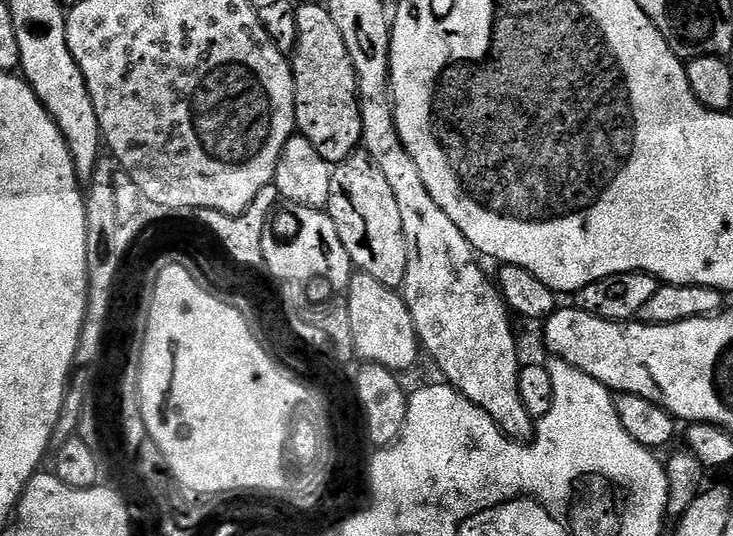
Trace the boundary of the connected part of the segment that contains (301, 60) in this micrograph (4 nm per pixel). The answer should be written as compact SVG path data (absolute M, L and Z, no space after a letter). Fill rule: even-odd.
M323 3L320 4L300 4L296 9L296 46L290 56L292 65L292 77L294 78L294 106L296 107L296 132L306 138L306 142L310 142L310 146L314 146L314 150L318 150L318 154L322 154L322 158L326 158L326 162L330 165L342 163L346 158L350 158L361 147L362 144L362 114L360 113L360 95L358 94L358 82L356 81L356 71L354 70L354 62L350 62L350 50L346 50L346 42L342 42L342 34L338 30L338 26L334 22L334 18L330 18L327 7Z

